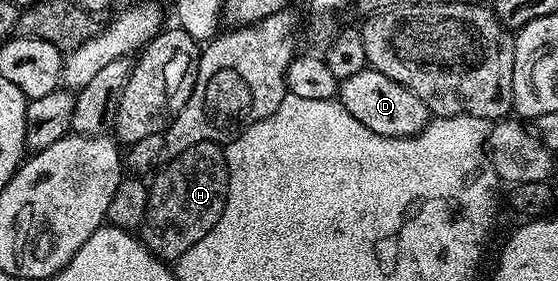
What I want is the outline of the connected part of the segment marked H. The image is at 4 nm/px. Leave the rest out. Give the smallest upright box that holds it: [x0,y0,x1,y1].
[140,141,228,262]

